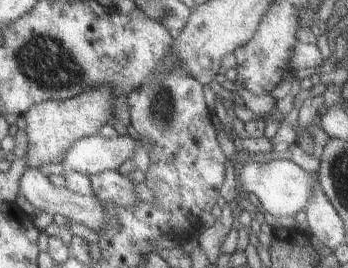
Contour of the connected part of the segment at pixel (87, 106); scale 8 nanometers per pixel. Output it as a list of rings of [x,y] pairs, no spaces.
[[[93,86],[79,94],[63,100],[48,99],[33,104],[20,114],[27,134],[27,146],[23,153],[26,157],[25,168],[38,168],[43,164],[61,162],[61,154],[73,142],[86,136],[97,135],[103,124],[113,118],[113,90],[109,86]]]

